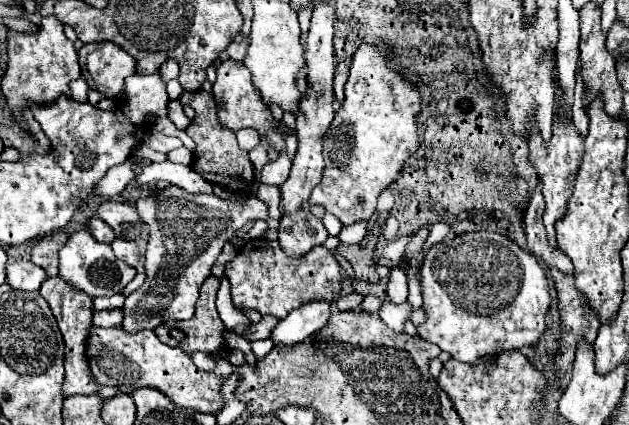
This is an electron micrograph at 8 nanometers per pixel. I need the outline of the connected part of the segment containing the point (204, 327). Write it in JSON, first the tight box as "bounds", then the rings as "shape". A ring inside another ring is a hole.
{"bounds":[155,277,225,355],"shape":[[[209,277],[199,293],[197,305],[195,305],[195,315],[189,321],[173,321],[169,325],[159,325],[155,329],[155,335],[167,343],[167,345],[177,345],[185,353],[195,353],[203,351],[207,355],[217,355],[219,351],[225,351],[225,341],[223,341],[223,321],[217,315],[215,309],[215,295],[219,289],[217,277]],[[171,329],[181,329],[185,333],[183,341],[175,341],[169,333]]]}

